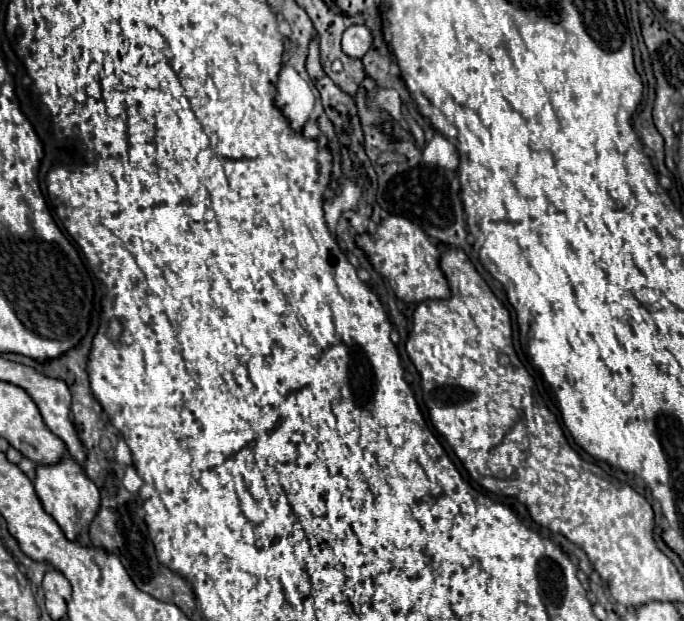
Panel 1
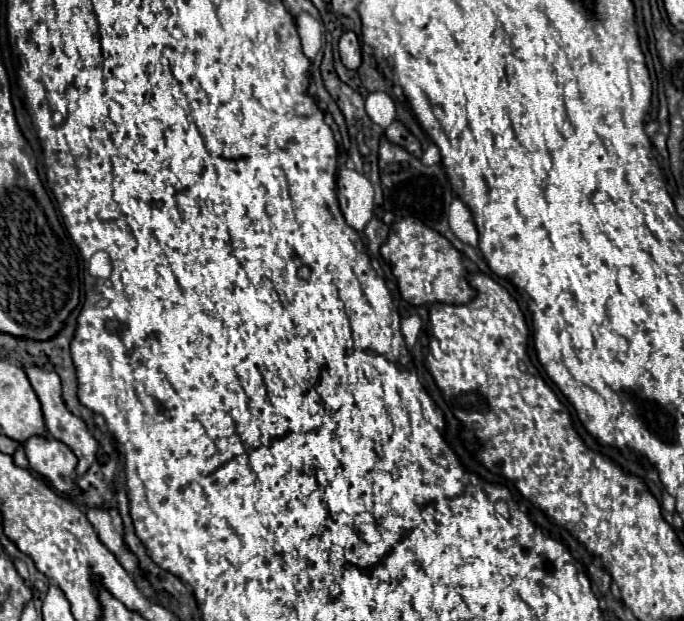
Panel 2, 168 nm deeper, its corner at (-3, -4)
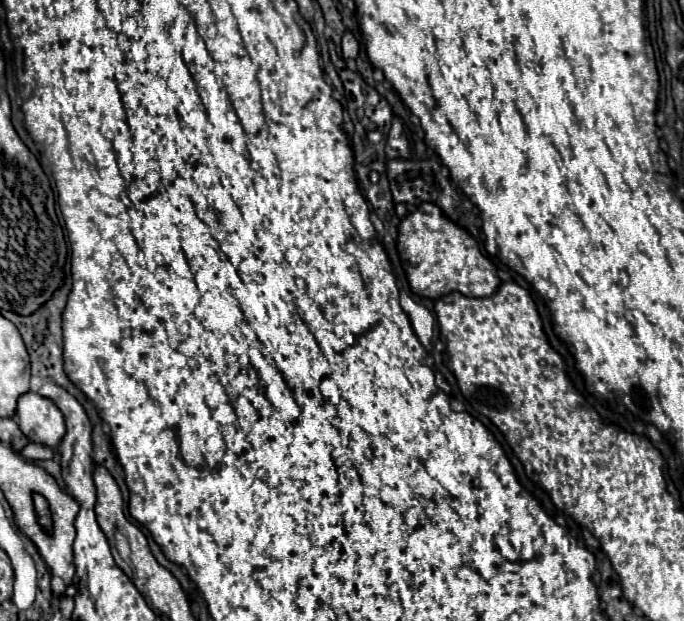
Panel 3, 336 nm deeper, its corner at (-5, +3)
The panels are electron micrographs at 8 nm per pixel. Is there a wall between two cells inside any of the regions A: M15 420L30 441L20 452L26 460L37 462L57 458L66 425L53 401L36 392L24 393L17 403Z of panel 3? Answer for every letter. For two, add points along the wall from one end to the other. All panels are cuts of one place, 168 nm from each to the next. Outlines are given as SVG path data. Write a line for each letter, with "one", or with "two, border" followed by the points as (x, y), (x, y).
A: two, border (30, 443), (44, 444), (53, 452), (55, 457)

